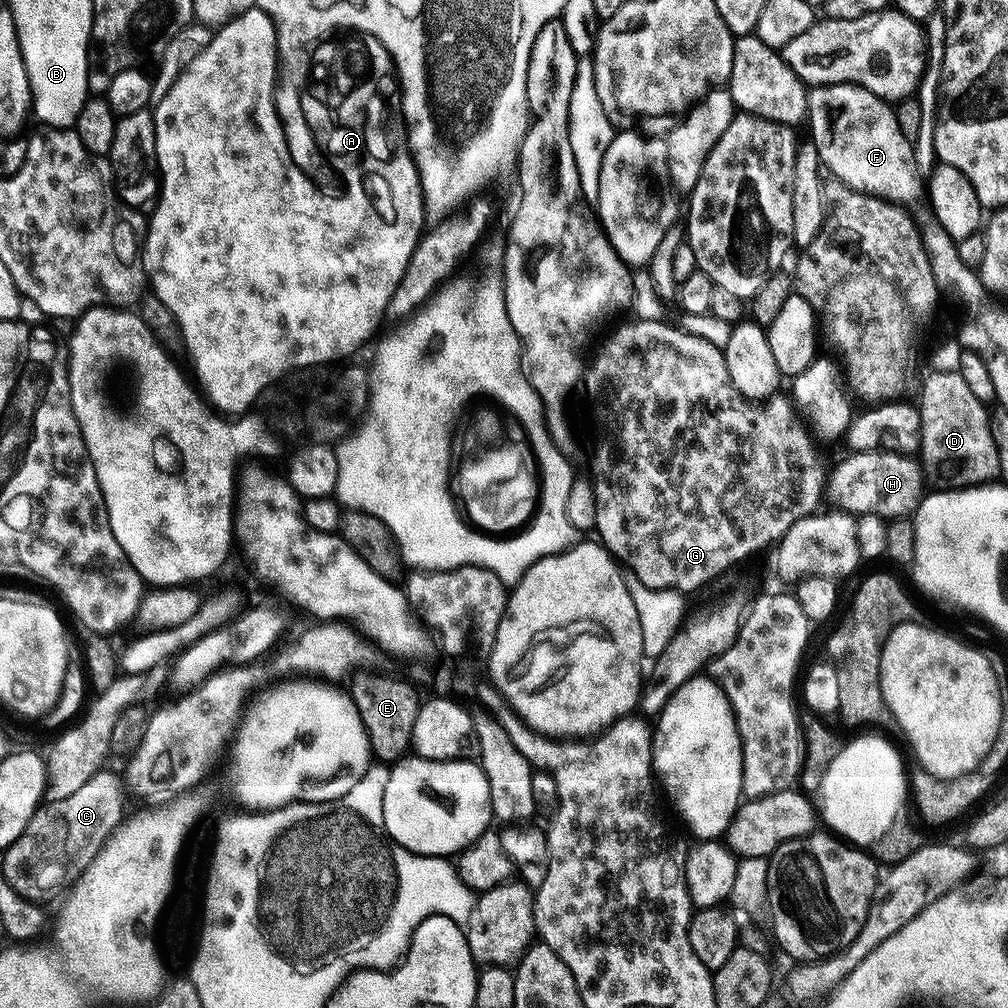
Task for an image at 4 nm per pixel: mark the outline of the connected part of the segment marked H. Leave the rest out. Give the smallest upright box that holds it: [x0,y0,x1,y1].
[830,450,926,518]

